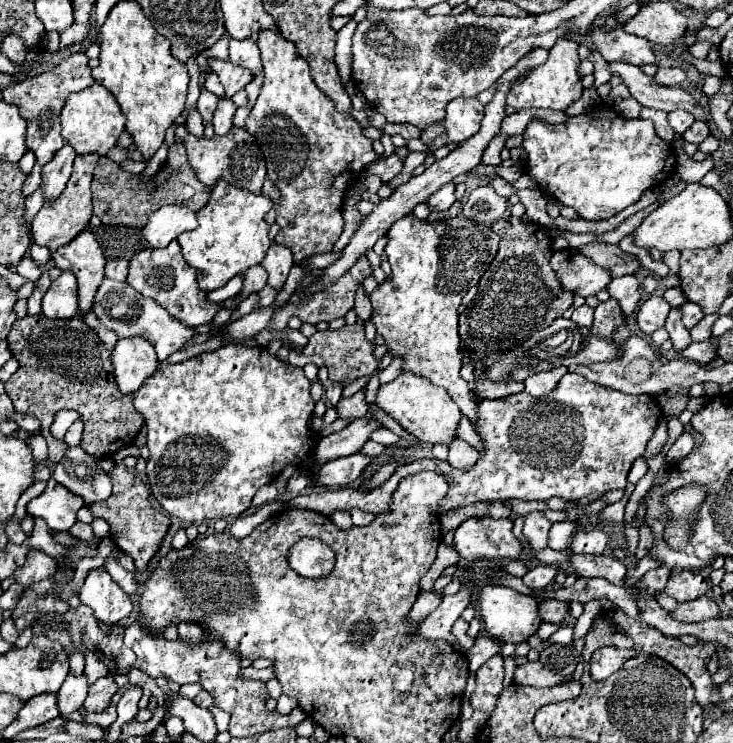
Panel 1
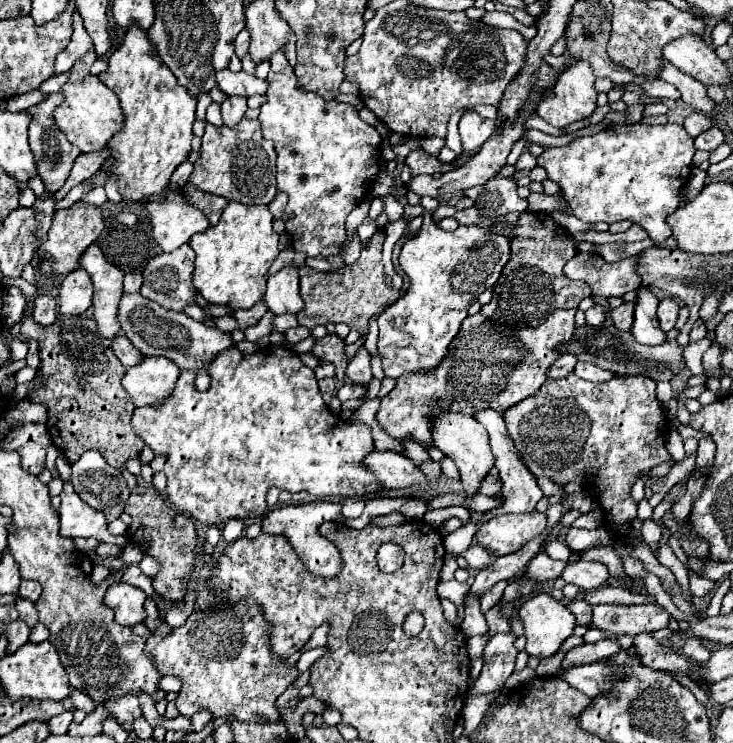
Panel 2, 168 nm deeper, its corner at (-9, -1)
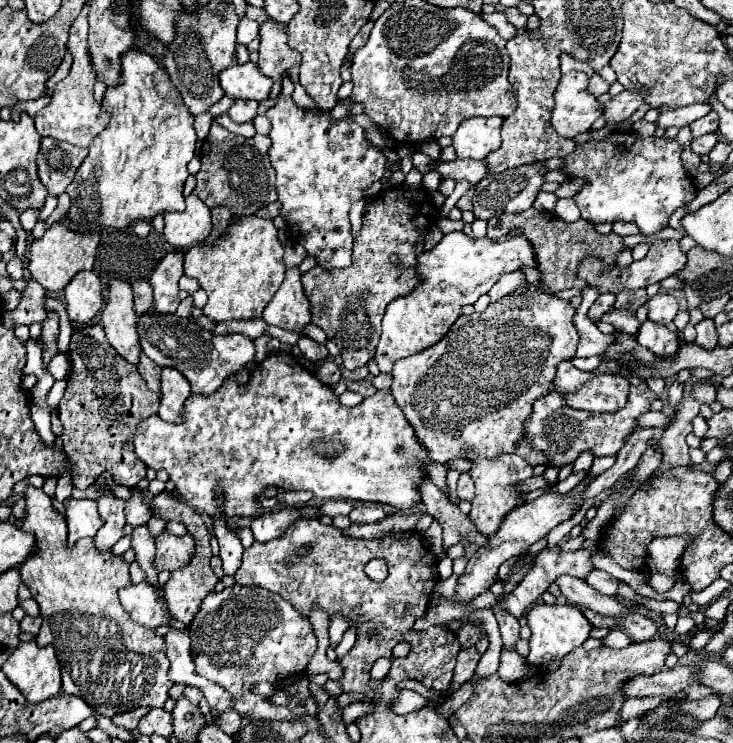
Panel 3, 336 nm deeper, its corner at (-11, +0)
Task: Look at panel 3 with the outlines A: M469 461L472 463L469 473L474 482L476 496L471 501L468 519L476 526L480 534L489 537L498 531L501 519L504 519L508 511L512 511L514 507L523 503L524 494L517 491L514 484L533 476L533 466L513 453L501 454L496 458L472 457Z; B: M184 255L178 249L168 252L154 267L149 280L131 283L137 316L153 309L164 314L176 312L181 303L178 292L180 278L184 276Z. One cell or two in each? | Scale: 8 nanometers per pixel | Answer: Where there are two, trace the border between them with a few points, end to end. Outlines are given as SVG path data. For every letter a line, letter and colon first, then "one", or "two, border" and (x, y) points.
A: one
B: two, border (149, 280), (152, 289), (153, 308)

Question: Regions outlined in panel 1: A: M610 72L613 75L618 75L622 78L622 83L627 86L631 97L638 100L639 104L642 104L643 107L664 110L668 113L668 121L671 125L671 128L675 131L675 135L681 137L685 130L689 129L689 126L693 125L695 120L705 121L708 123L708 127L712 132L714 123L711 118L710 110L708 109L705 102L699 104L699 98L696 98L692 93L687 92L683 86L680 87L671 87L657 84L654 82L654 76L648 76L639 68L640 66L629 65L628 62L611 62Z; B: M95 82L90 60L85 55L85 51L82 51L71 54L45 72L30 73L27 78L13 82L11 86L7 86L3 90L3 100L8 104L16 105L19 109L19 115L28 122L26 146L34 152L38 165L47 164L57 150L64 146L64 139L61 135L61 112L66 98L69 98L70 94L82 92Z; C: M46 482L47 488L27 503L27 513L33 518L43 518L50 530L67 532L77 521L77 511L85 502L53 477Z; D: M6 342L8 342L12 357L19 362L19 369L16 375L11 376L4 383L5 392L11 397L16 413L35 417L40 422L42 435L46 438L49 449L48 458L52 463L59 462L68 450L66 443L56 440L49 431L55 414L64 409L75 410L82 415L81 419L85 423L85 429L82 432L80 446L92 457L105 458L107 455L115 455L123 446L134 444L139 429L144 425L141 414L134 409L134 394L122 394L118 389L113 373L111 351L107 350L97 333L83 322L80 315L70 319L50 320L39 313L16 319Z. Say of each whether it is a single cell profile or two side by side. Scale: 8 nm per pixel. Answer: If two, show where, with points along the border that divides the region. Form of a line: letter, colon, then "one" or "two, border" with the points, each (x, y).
A: two, border (667, 112), (675, 108), (681, 108), (687, 110), (696, 119)
B: one
C: one
D: one

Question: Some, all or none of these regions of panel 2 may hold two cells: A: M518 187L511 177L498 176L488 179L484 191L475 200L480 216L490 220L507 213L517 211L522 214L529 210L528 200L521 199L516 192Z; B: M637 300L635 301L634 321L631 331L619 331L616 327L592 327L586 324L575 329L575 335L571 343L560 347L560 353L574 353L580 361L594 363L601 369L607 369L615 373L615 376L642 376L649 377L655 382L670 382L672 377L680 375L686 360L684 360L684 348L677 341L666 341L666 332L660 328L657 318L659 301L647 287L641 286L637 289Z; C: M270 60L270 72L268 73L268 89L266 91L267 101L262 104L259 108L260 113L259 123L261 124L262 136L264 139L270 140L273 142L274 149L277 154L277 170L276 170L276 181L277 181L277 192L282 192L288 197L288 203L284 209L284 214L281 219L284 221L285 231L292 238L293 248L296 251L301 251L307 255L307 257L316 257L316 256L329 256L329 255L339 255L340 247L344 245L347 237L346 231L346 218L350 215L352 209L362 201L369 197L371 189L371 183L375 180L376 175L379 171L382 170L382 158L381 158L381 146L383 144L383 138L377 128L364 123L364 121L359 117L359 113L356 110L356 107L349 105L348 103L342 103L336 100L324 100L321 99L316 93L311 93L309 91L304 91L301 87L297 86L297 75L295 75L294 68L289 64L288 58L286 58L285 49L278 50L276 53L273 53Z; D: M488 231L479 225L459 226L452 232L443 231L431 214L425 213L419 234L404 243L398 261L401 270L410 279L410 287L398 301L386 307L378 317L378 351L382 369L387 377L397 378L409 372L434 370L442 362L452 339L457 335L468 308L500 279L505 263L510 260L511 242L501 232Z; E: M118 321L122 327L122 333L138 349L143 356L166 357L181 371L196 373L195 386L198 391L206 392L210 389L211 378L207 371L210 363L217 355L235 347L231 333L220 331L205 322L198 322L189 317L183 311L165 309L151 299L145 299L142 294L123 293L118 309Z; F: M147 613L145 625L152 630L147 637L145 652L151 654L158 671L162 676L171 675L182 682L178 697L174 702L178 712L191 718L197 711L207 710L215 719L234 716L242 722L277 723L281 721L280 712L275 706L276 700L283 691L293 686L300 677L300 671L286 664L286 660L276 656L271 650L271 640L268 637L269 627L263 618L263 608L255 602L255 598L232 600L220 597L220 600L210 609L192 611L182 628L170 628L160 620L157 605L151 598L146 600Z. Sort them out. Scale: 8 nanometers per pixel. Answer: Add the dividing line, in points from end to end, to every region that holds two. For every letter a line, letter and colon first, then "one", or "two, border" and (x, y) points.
A: one
B: two, border (631, 331), (633, 338), (642, 344), (654, 345), (665, 341)
C: one
D: one
E: one
F: one

